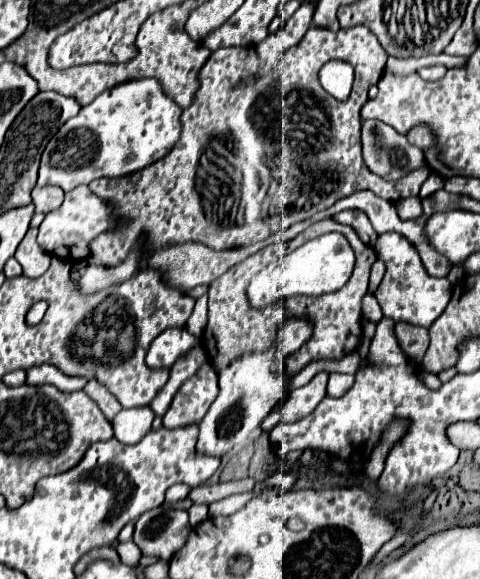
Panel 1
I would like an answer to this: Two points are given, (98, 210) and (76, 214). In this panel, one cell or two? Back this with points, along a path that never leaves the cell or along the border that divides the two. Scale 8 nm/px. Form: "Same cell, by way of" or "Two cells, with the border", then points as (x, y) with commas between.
Same cell, by way of (85, 212)

